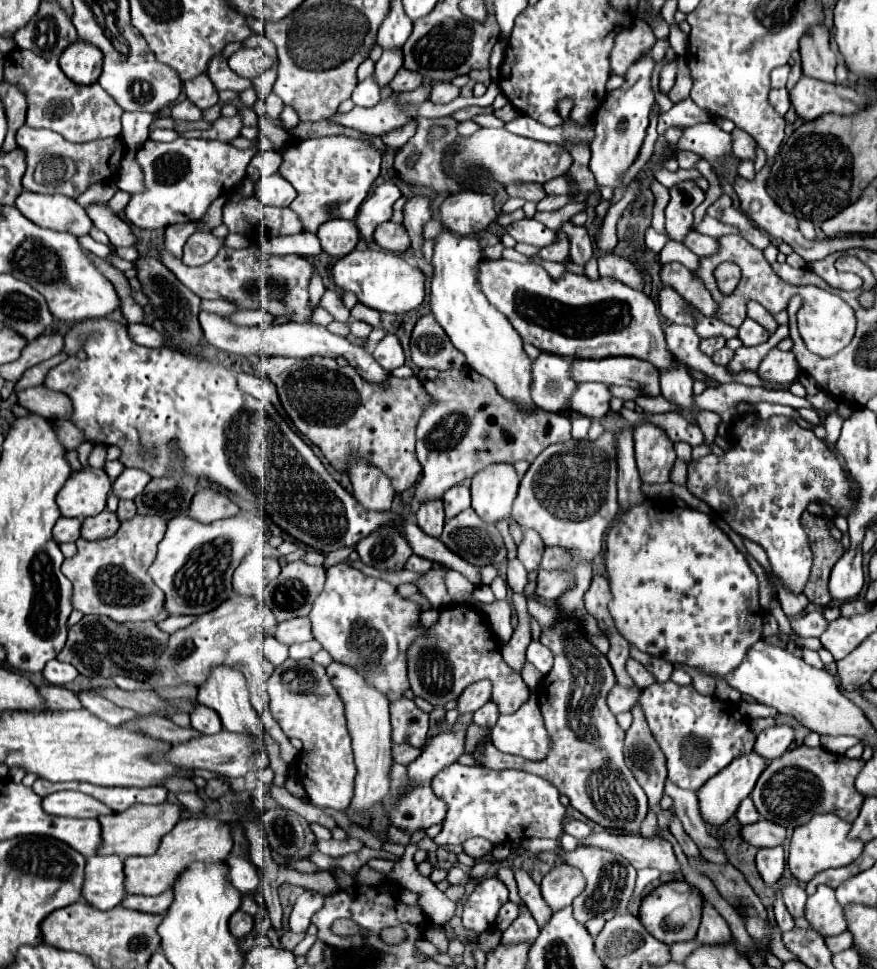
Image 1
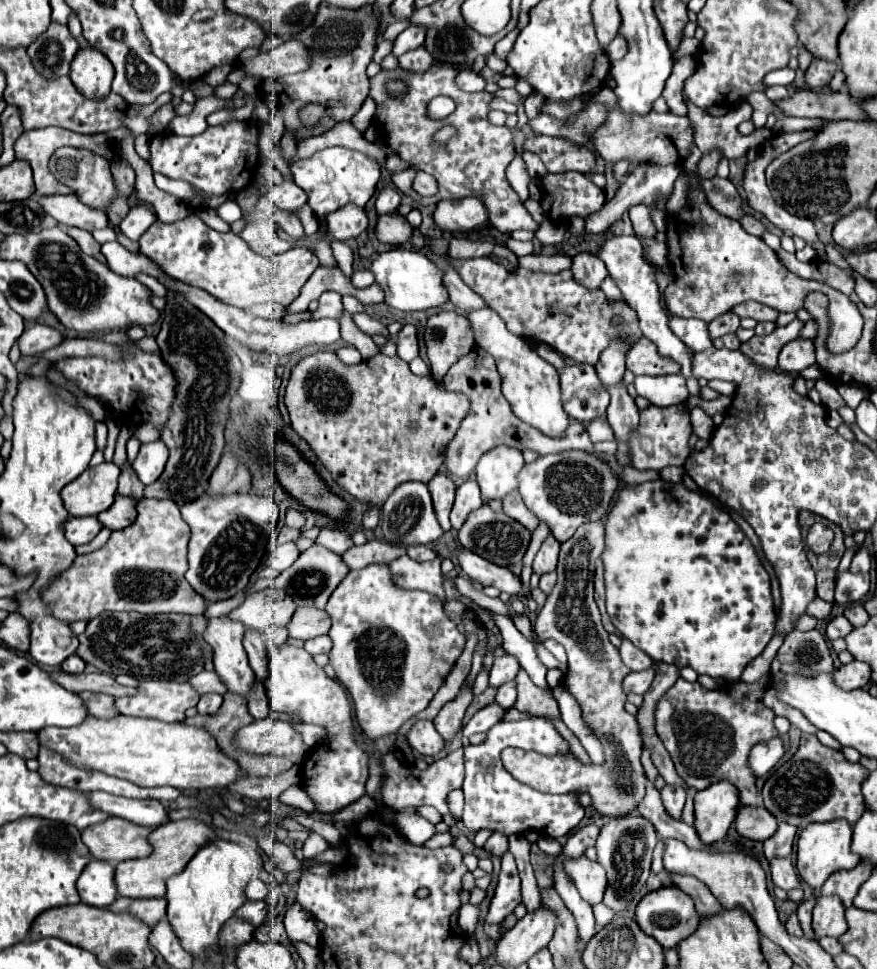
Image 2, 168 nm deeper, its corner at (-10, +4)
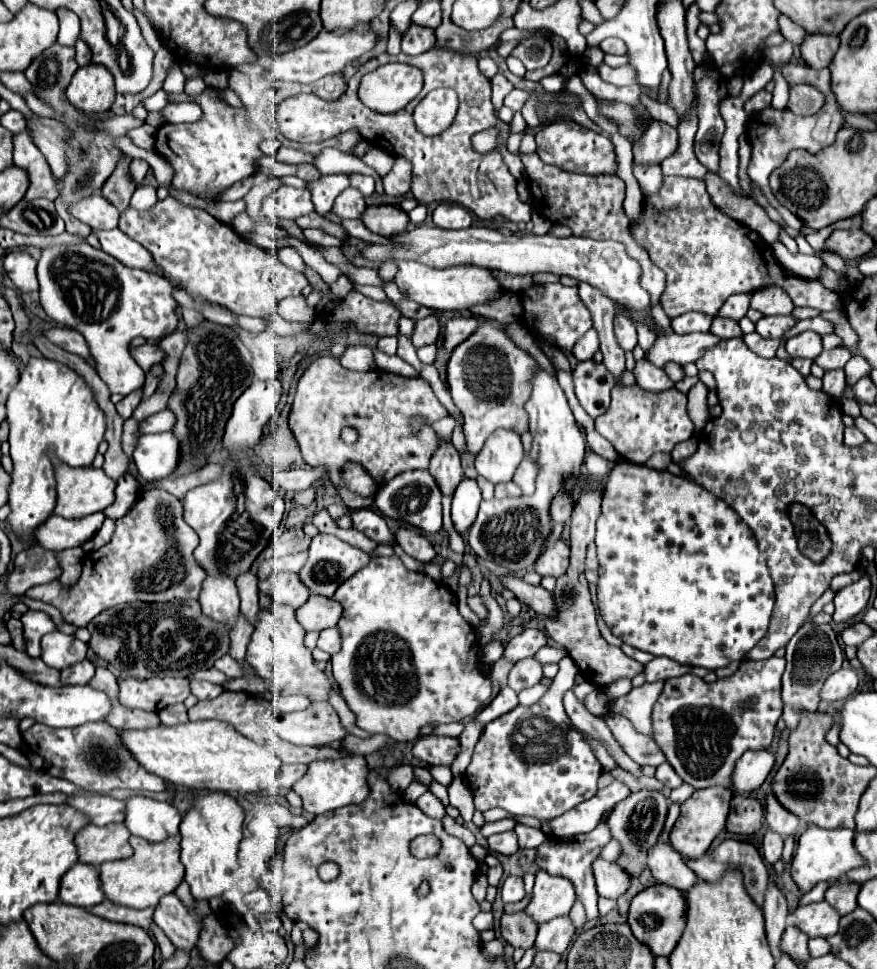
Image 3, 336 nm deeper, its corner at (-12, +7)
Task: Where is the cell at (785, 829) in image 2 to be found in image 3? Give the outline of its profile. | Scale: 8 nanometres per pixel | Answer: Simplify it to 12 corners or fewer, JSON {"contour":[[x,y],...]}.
{"contour":[[775,796],[767,798],[767,828],[783,838],[797,834],[799,818]]}

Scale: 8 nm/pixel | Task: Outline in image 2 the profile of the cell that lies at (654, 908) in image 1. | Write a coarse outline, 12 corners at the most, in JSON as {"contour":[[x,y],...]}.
{"contour":[[677,887],[647,893],[635,919],[663,949],[699,925],[691,897]]}

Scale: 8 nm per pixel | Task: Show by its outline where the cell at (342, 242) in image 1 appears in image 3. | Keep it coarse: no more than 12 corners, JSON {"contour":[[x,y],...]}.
{"contour":[[355,188],[343,190],[333,212],[341,220],[361,218],[365,200]]}

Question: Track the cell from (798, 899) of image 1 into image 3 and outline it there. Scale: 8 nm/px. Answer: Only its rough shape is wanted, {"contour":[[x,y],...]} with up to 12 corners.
{"contour":[[767,830],[763,856],[767,864],[781,860],[783,838]]}

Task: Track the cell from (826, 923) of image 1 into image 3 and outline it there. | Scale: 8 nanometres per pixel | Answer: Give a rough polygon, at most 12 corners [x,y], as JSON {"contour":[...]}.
{"contour":[[827,900],[799,906],[791,920],[809,938],[837,934],[841,914]]}

